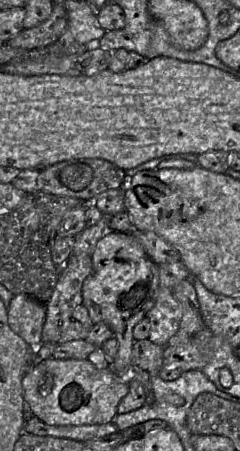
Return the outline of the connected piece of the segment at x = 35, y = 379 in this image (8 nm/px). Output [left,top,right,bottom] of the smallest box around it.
[22,359,128,425]

